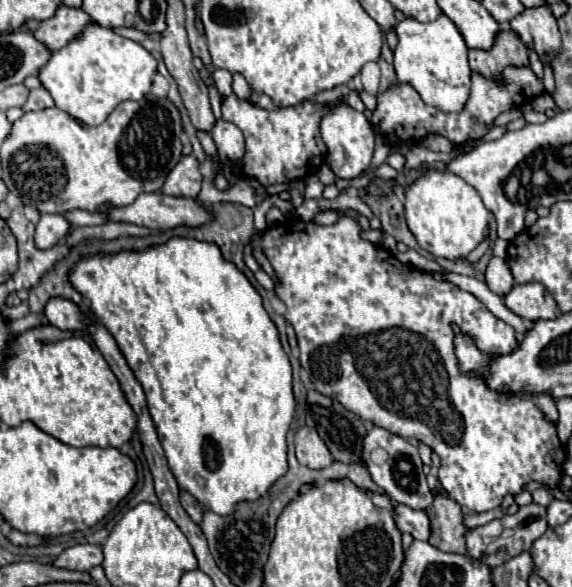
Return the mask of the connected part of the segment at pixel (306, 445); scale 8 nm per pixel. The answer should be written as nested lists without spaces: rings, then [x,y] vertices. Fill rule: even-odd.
[[[302,426],[296,436],[294,436],[294,444],[296,444],[296,458],[300,464],[320,470],[326,468],[334,462],[330,450],[326,448],[324,440],[318,436],[318,432],[310,426]]]

